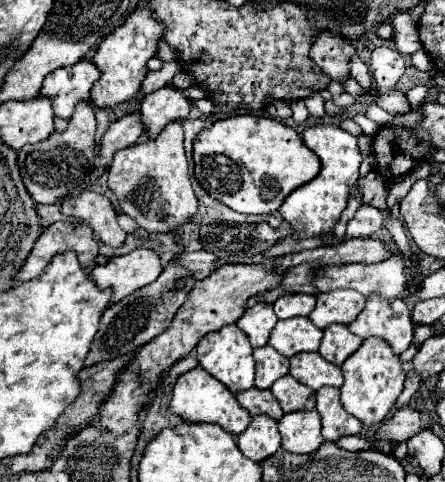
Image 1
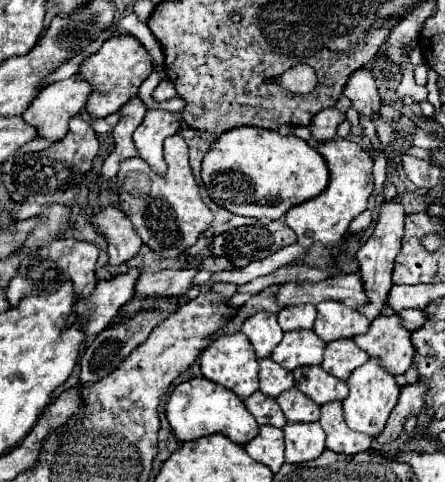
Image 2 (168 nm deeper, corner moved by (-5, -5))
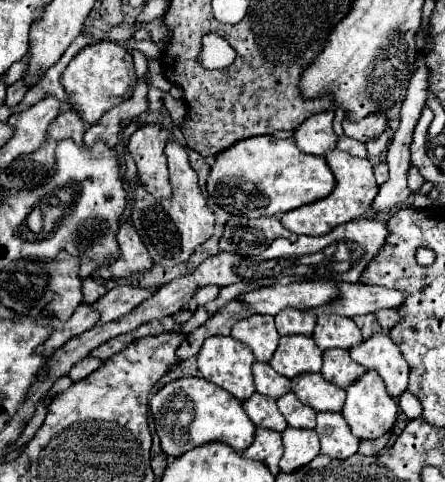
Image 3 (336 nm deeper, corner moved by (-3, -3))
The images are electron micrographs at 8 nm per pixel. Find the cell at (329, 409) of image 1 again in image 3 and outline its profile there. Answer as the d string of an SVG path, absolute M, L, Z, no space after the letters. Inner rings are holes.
M317 413L315 431L321 441L321 453L333 459L347 459L359 447L359 441L351 435L349 425L339 413Z

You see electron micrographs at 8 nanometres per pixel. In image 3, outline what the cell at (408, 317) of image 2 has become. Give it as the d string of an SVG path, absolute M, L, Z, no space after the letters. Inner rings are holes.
M381 309L375 313L377 317L377 323L383 327L383 329L391 329L393 325L399 323L399 313L397 309Z

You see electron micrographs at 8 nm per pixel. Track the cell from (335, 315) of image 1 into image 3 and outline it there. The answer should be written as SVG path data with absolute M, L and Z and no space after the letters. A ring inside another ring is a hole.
M319 315L317 317L317 327L313 333L313 341L321 351L327 349L351 349L357 347L363 337L359 327L341 315Z

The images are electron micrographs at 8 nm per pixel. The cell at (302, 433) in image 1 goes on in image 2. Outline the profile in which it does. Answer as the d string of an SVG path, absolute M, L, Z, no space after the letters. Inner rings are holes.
M287 423L283 431L287 463L305 463L317 459L325 449L325 433L319 423Z

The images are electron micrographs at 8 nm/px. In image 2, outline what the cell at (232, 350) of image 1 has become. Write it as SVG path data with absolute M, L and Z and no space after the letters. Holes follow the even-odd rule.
M233 333L233 335L223 335L217 341L213 341L203 353L201 353L201 373L203 377L221 383L223 387L231 389L235 395L241 399L249 397L259 389L257 373L259 373L259 361L255 357L251 341L243 333Z

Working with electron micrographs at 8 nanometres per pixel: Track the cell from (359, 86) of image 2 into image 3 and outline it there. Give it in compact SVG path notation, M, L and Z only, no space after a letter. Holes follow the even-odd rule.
M367 115L361 121L343 121L343 131L347 137L353 137L361 143L367 143L371 139L377 139L387 129L387 117L385 115Z

